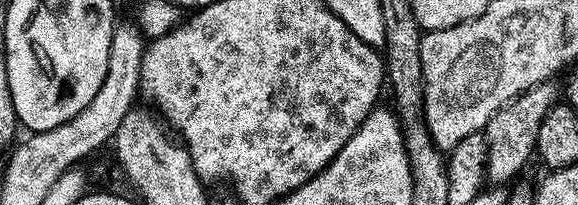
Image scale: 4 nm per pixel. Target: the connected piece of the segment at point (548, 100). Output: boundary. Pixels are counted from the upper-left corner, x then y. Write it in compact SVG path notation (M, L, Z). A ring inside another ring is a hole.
M539 87L530 89L522 94L517 101L510 102L507 108L502 109L492 122L494 134L488 137L488 152L486 155L486 176L491 182L506 183L513 182L518 172L526 165L529 157L533 158L538 144L538 132L540 123L545 121L550 109L554 105L554 100L559 100L560 93L551 87ZM550 109L550 110L549 110Z

